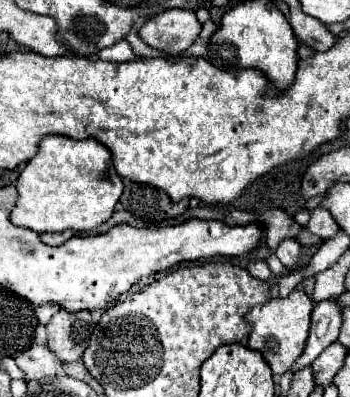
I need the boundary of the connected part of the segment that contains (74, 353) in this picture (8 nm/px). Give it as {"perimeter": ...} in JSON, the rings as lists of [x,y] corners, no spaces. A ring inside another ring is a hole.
{"perimeter":[[[58,310],[52,320],[46,324],[48,330],[48,348],[64,362],[74,362],[82,358],[90,334],[96,322],[92,320],[88,310],[66,312]]]}

